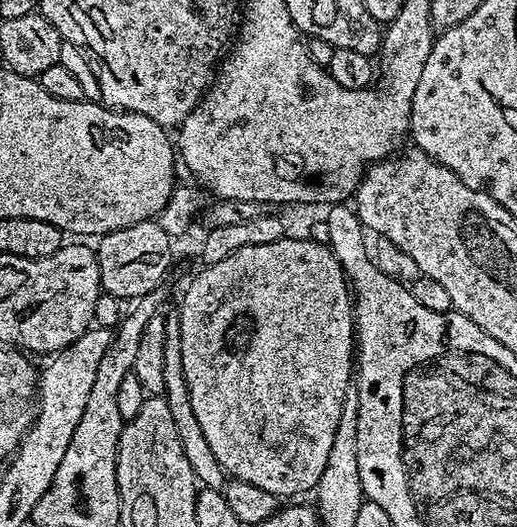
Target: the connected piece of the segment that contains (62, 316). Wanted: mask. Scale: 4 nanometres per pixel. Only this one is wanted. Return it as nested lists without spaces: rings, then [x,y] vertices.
[[[64,244],[53,255],[40,261],[31,261],[31,269],[27,269],[27,273],[35,277],[35,297],[39,297],[39,301],[35,301],[35,309],[47,317],[47,329],[43,329],[43,345],[35,345],[35,355],[54,355],[92,328],[94,321],[91,320],[95,317],[95,308],[99,305],[99,297],[101,298],[99,259],[96,250],[87,246],[90,244],[79,244],[83,245]]]

